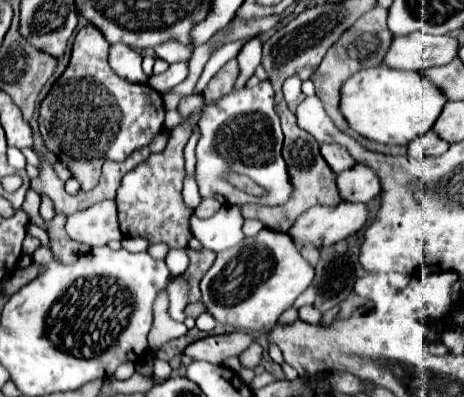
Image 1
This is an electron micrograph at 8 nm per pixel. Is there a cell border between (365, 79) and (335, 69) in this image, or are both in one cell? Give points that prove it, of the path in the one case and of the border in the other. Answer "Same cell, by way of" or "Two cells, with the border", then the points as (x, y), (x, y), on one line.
Two cells, with the border (383, 63), (380, 66), (367, 67), (360, 70), (360, 72), (356, 72), (356, 74), (350, 76), (342, 84), (340, 100), (340, 110), (342, 113)

